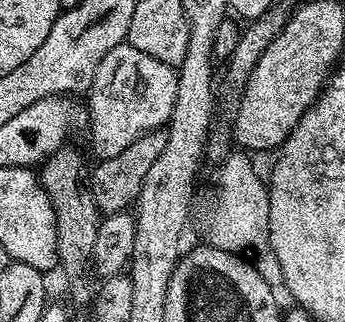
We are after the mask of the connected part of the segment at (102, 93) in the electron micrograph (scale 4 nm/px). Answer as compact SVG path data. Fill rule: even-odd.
M127 42L112 49L112 53L100 61L100 69L96 69L96 77L88 92L88 136L94 141L97 158L116 157L116 153L124 153L124 149L142 135L165 128L172 117L172 107L176 105L177 88L177 70L164 65L164 61L140 53L140 49Z

